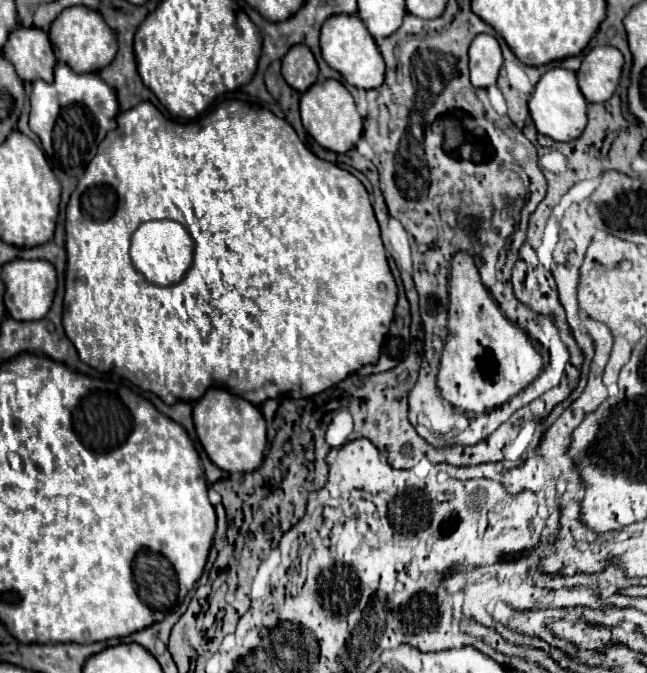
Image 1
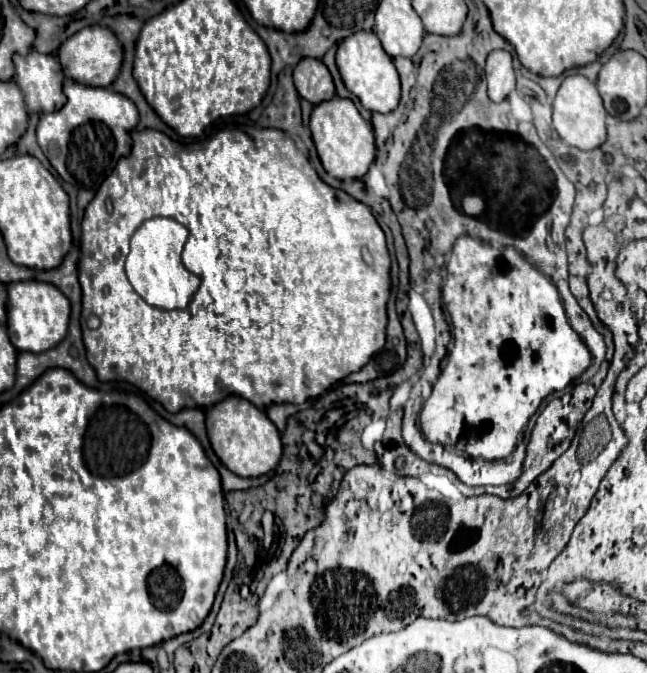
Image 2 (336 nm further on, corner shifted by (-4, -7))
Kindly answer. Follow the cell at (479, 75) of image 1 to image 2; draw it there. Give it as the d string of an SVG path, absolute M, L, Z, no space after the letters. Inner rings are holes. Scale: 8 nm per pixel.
M494 50L488 54L486 60L486 82L488 82L488 96L494 102L502 102L514 88L514 68L512 68L512 56L506 50Z

